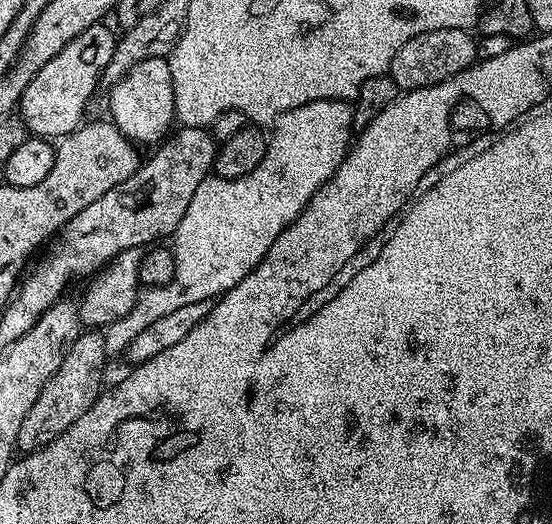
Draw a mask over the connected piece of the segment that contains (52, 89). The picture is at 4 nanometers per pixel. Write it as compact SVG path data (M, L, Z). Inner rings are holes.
M100 22L91 29L83 29L79 37L67 41L67 45L63 45L63 49L59 49L59 53L51 57L51 61L47 61L39 73L35 73L31 85L27 85L21 94L19 104L20 118L25 120L25 128L29 130L30 136L57 141L81 126L86 118L89 98L93 90L99 87L101 73L107 61L111 61L111 53L115 53L118 41L118 36L113 35L114 28L105 26L104 22Z

